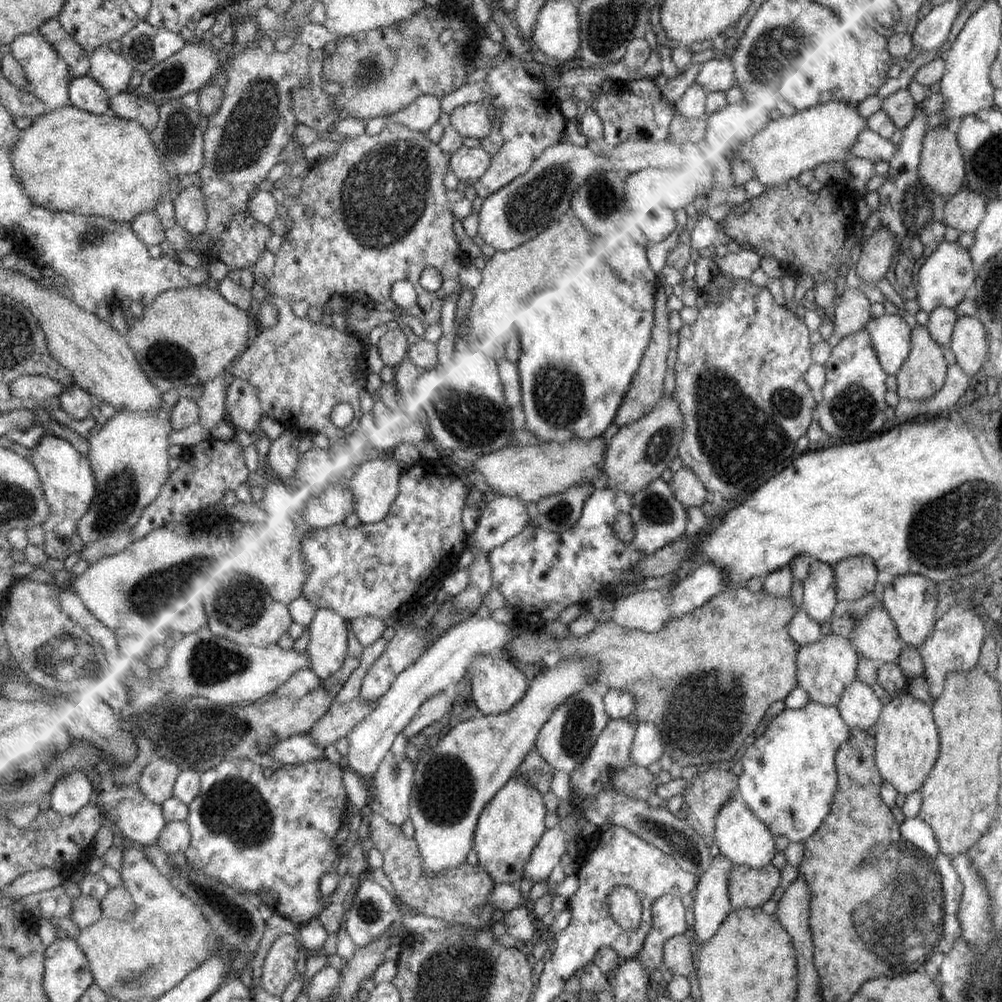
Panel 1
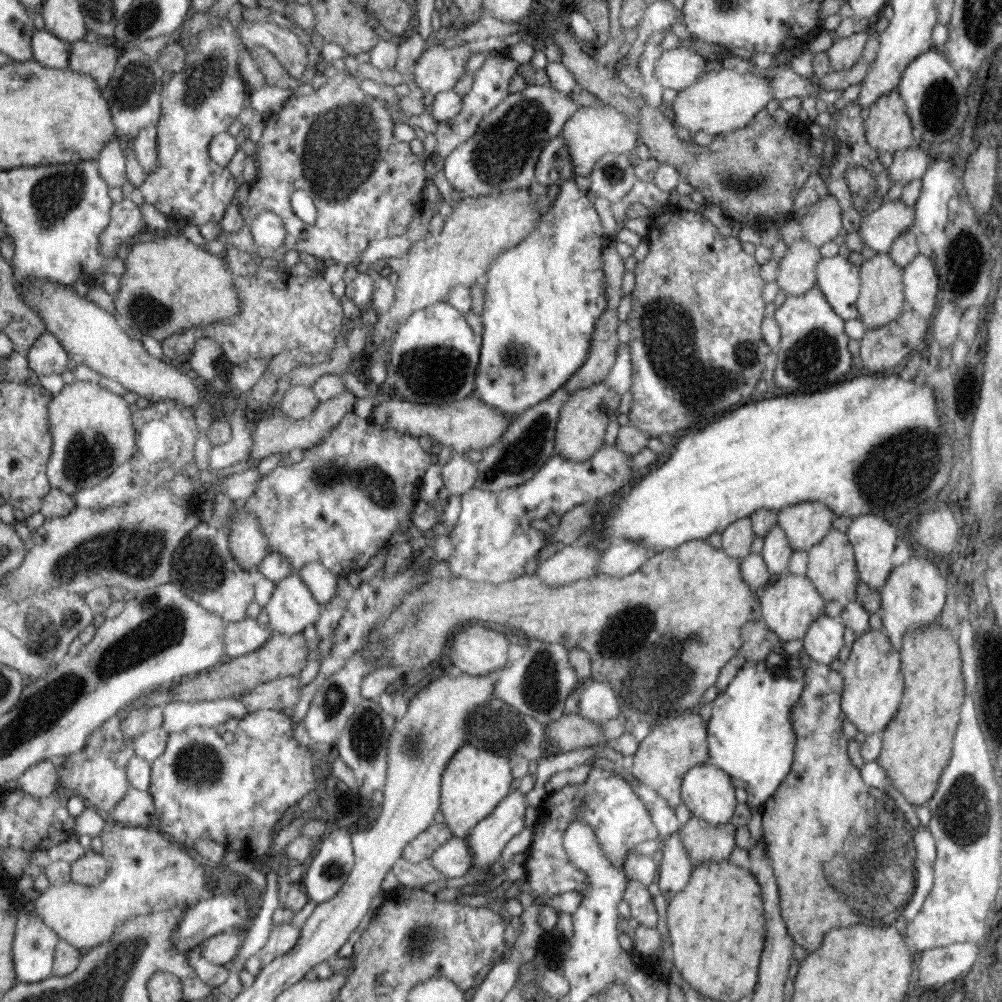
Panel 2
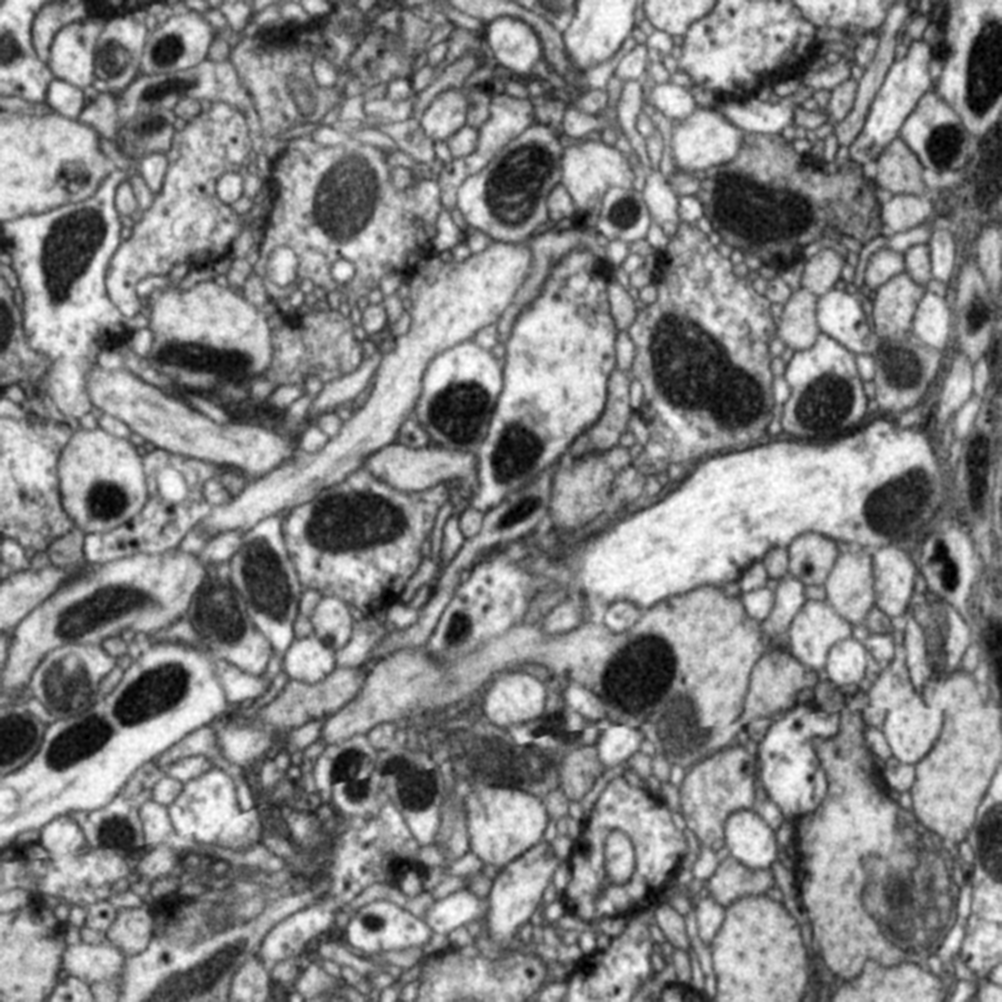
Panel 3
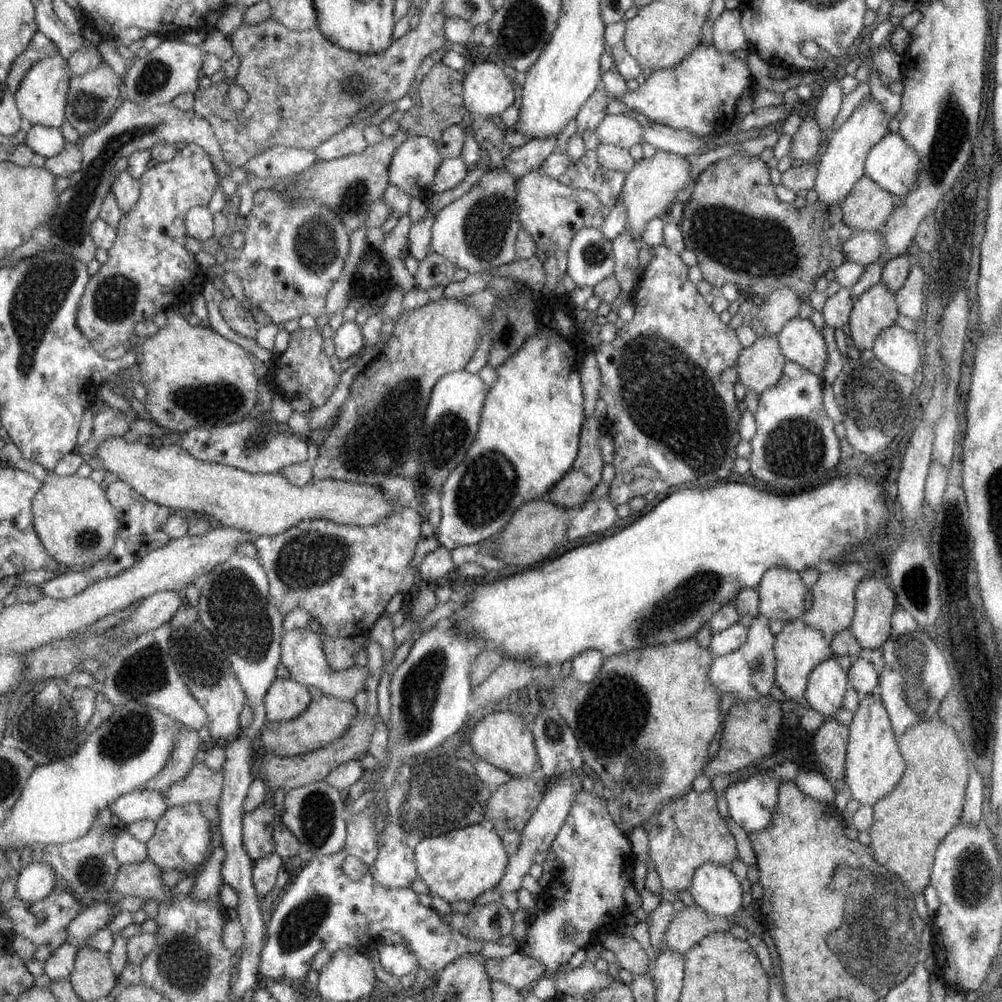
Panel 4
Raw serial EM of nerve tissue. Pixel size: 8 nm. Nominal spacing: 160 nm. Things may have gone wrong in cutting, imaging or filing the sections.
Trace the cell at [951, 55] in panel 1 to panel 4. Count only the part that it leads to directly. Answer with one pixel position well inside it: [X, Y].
[842, 166]

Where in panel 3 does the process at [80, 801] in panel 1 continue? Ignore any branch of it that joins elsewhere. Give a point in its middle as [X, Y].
[64, 837]

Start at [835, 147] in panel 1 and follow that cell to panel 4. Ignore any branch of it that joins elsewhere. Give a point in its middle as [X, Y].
[650, 187]

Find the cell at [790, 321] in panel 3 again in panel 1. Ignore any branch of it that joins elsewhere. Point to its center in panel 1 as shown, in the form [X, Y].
[852, 310]

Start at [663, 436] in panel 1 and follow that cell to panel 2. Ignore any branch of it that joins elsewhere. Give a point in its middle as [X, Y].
[583, 419]

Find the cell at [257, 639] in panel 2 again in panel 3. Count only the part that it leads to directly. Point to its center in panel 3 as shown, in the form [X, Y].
[239, 686]

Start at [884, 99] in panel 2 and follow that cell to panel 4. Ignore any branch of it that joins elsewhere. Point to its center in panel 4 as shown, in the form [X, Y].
[868, 205]

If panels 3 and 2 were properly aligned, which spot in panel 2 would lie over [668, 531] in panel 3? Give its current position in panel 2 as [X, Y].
[649, 496]

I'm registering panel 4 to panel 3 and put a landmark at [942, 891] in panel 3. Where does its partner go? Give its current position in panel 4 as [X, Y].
[908, 923]

